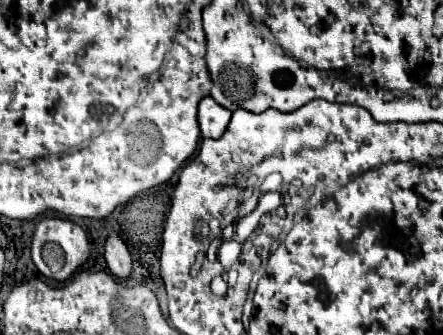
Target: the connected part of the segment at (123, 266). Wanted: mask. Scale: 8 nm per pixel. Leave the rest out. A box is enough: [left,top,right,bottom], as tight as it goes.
[105,232,131,278]

